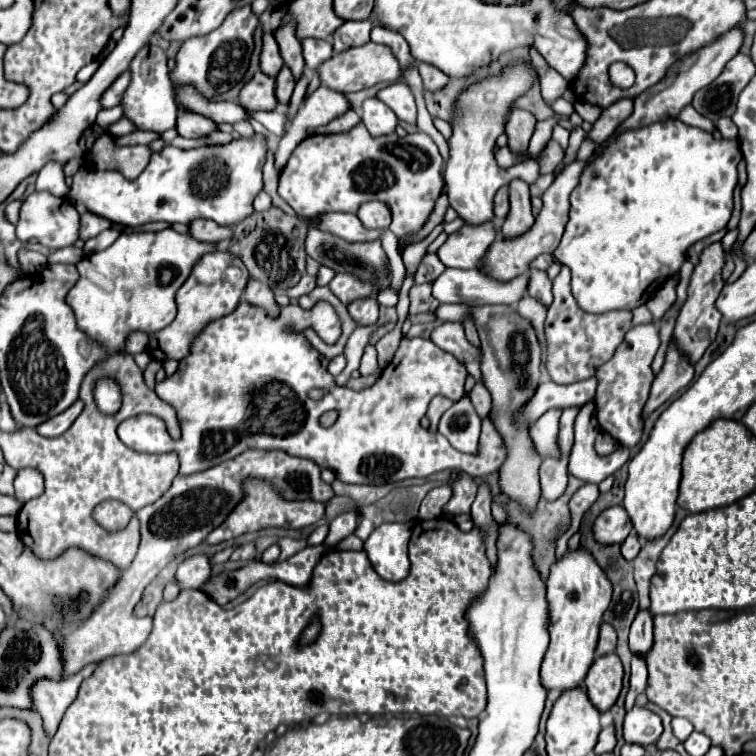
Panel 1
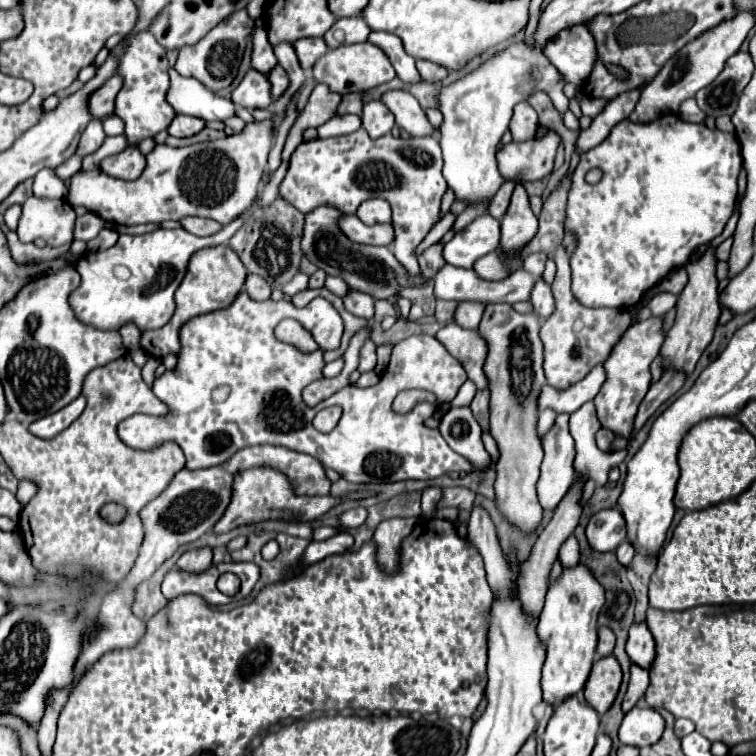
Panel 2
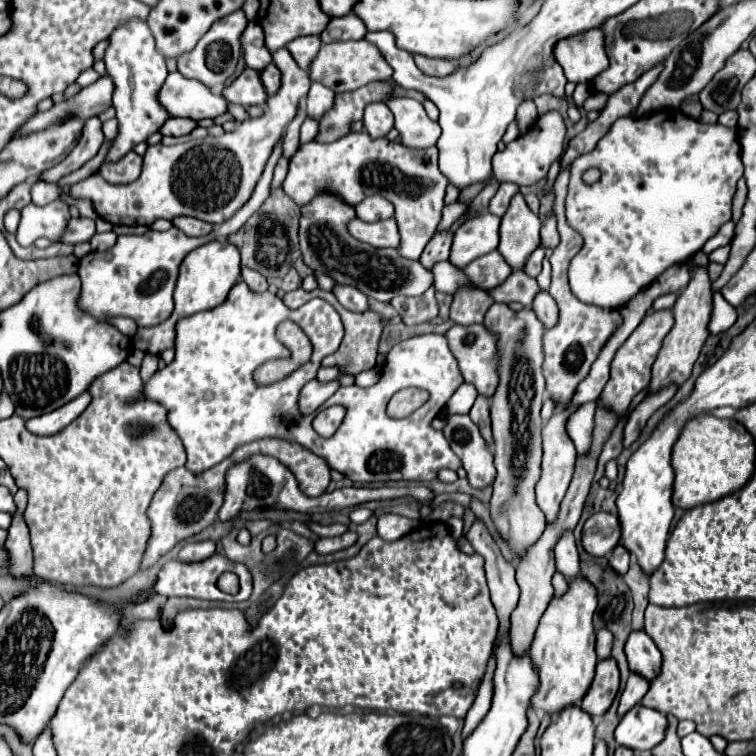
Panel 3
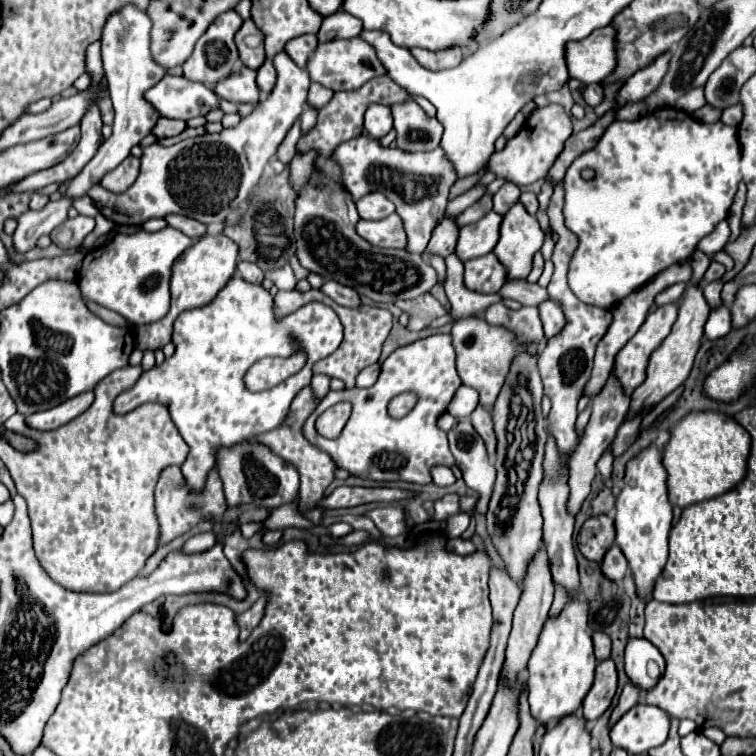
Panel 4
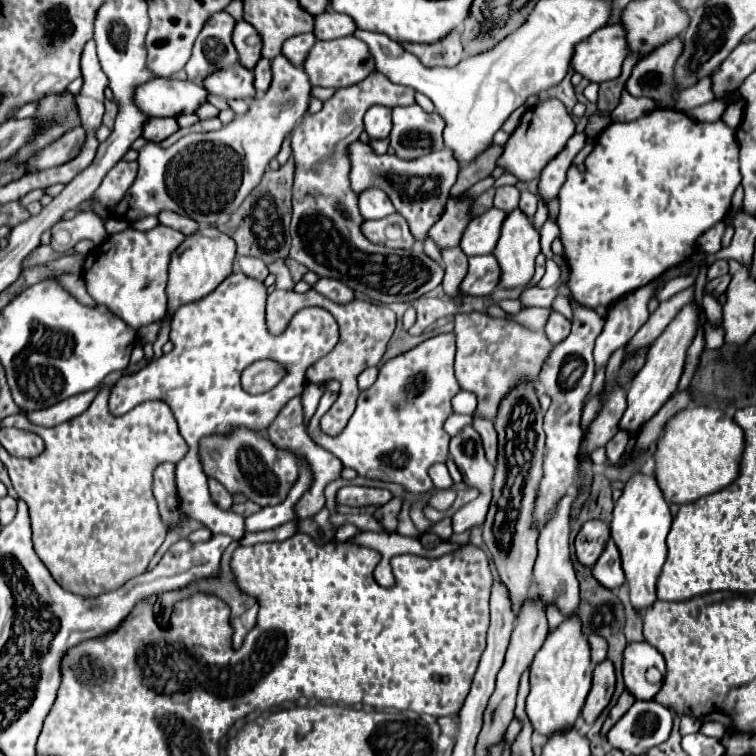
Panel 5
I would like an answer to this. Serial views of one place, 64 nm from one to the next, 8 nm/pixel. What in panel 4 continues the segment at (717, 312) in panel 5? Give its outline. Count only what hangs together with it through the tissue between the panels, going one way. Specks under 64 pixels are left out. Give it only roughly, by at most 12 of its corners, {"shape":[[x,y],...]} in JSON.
{"shape":[[720,280],[706,284],[704,298],[710,310],[722,304]]}

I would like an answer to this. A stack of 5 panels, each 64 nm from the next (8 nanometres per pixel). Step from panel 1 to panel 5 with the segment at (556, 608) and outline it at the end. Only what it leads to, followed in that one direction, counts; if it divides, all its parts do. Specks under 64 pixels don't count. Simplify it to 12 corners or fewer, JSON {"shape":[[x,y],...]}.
{"shape":[[578,616],[530,666],[526,714],[550,738],[570,730],[590,682]]}

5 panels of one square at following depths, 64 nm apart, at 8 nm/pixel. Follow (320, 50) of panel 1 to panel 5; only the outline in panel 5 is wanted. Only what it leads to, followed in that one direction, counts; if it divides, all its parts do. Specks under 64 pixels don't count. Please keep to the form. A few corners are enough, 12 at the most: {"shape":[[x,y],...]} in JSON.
{"shape":[[312,32],[288,38],[282,56],[302,66],[316,38]]}

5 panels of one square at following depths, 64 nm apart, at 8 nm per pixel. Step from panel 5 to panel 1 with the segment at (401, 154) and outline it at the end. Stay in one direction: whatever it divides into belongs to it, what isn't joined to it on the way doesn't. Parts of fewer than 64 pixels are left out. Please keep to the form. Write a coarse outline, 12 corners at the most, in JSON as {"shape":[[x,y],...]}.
{"shape":[[406,84],[378,92],[400,122],[416,124],[416,100]]}

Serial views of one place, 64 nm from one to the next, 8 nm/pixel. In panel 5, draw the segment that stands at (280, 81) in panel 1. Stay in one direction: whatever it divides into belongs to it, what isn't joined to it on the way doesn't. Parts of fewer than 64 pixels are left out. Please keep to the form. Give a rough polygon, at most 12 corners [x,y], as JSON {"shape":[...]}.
{"shape":[[260,58],[254,72],[256,94],[270,86],[270,60]]}

